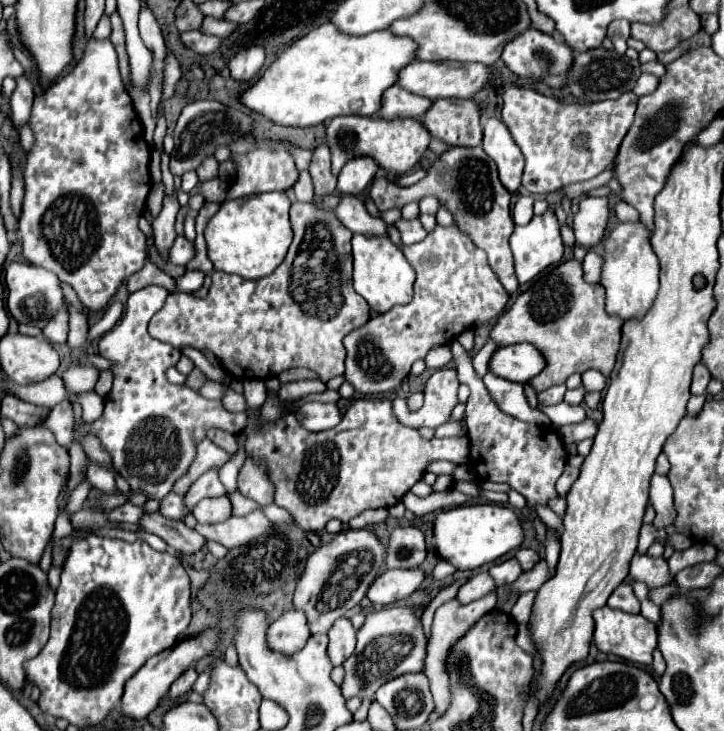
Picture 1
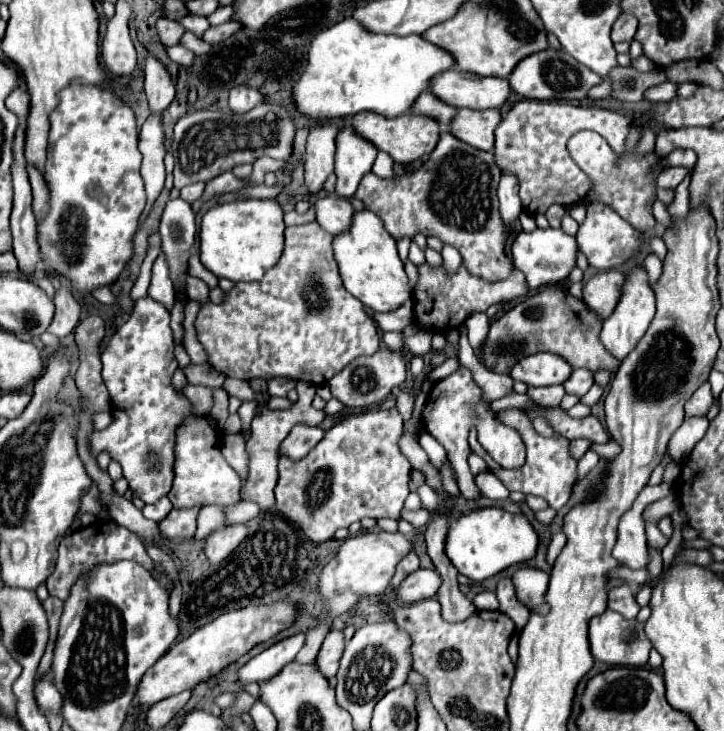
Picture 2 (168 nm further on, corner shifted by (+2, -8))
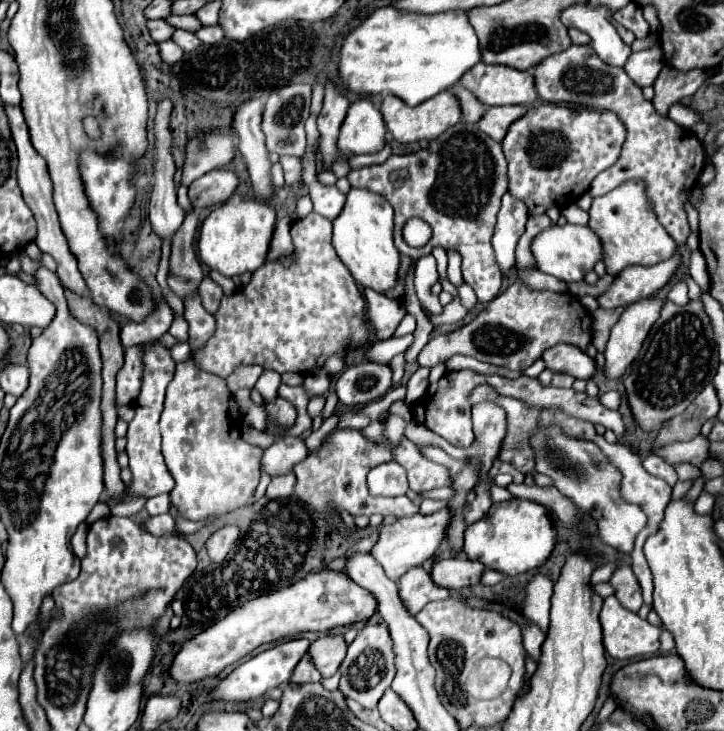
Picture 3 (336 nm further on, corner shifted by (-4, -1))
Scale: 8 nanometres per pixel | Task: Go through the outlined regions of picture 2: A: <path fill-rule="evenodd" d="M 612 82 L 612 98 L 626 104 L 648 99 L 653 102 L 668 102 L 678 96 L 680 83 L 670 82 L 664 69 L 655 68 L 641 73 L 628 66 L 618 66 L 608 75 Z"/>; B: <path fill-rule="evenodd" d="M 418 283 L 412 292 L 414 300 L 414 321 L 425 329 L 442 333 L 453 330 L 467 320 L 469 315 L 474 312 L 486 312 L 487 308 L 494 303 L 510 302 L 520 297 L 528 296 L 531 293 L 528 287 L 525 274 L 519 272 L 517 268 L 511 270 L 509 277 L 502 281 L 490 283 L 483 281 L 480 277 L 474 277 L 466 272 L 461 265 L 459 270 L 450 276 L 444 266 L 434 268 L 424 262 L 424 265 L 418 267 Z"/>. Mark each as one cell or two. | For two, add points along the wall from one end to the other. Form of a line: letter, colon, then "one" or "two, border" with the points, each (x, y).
A: two, border (668, 81), (650, 87), (643, 94), (645, 98)
B: one

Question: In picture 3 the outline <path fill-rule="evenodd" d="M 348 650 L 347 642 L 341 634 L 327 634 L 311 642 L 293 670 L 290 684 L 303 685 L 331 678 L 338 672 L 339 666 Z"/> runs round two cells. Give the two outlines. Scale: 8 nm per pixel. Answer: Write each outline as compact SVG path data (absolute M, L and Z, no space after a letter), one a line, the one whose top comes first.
M327 634L311 642L308 657L321 673L322 679L331 678L338 672L339 666L348 650L347 642L341 634Z
M305 653L293 670L290 684L303 685L305 683L319 682L322 680L321 673L316 670L315 664L311 661L311 657L308 657L308 653Z

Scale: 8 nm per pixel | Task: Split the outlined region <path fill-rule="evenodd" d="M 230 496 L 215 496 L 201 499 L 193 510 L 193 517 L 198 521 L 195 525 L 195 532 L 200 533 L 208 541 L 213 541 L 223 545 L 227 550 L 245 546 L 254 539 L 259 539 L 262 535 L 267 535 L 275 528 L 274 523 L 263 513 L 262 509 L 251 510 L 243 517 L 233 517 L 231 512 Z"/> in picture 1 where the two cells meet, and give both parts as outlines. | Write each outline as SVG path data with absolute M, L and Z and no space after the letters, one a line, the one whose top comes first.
M215 496L212 498L201 499L193 510L193 517L202 524L215 524L226 521L231 512L230 496Z
M262 509L251 510L243 517L229 516L226 521L215 524L196 523L195 532L208 541L223 545L227 550L245 546L275 528L274 523Z

